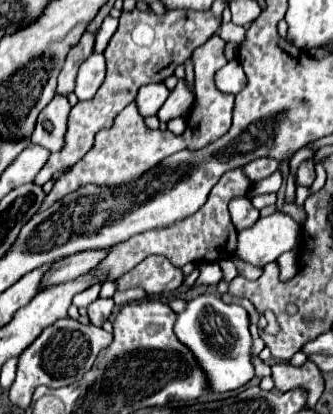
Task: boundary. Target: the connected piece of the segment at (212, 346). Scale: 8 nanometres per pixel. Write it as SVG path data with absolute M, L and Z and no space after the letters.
M201 294L193 298L175 322L177 338L195 354L209 378L211 392L227 392L247 384L253 378L251 334L245 308L225 304L217 294Z

